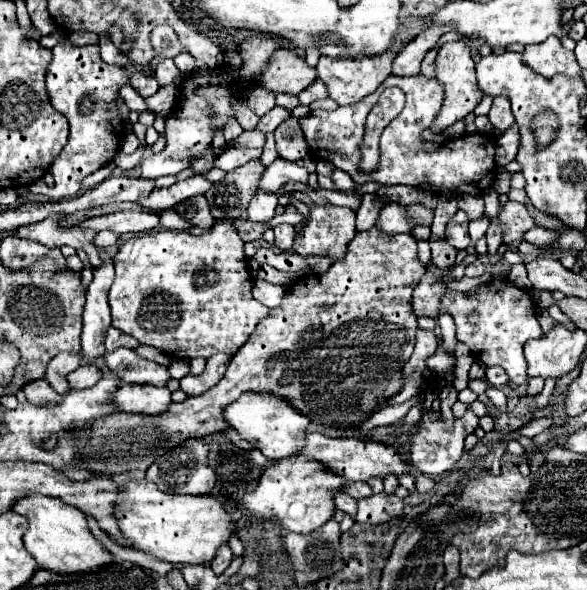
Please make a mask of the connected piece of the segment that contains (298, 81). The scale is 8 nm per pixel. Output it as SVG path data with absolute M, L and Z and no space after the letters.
M276 50L274 56L262 70L258 84L274 94L298 94L316 78L314 68L310 68L298 52L292 50Z

